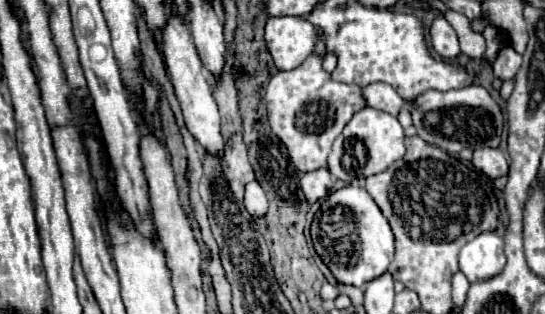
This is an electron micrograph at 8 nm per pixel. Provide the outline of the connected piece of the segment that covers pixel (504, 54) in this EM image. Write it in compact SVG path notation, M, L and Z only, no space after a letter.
M504 46L498 50L498 56L494 60L494 76L500 80L510 80L516 76L516 72L522 66L522 56L512 48L512 46Z

